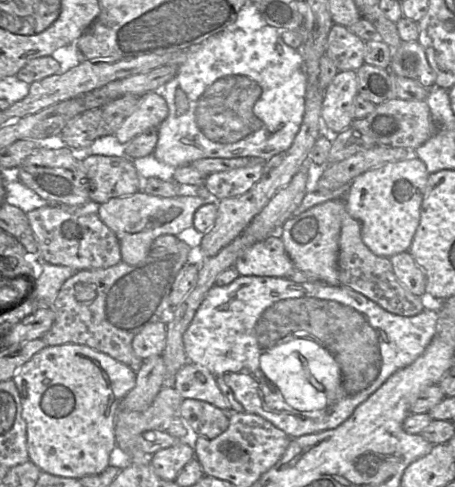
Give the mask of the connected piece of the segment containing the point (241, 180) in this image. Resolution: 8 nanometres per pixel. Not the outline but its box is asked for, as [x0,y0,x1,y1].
[205,163,265,200]

